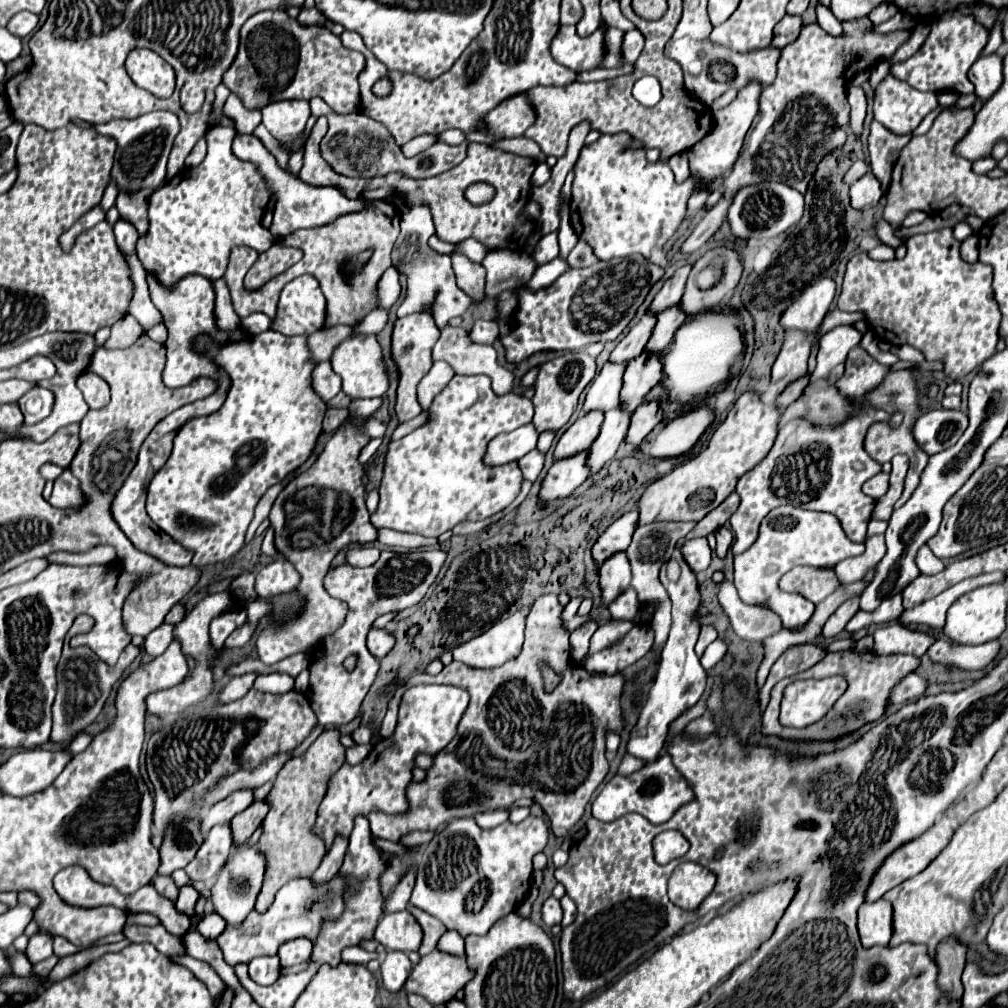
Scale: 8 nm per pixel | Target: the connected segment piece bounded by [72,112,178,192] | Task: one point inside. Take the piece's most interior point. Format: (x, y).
(144, 143)

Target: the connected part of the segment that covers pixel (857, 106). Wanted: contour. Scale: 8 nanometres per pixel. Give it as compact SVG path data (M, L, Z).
M852 88L852 94L848 96L850 100L850 128L852 132L860 134L862 130L862 122L866 116L866 96L862 88Z

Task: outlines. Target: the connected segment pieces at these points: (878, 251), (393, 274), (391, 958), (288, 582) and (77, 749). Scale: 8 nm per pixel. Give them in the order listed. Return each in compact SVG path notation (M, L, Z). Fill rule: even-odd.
M878 244L876 248L872 248L872 250L868 252L868 256L870 256L872 260L892 260L892 258L894 258L894 248L890 248L890 246L886 246L886 244Z
M390 266L380 278L380 308L390 308L400 296L400 272Z
M388 952L384 962L380 964L382 986L388 992L400 992L404 988L404 982L410 976L410 970L412 964L404 952Z
M278 558L276 562L258 570L256 594L268 598L282 592L292 592L298 586L298 582L300 582L300 574L296 572L296 568L292 568L292 564Z
M80 734L80 736L76 736L76 740L66 750L72 752L72 754L80 754L80 752L84 752L88 748L92 738L94 738L94 734Z

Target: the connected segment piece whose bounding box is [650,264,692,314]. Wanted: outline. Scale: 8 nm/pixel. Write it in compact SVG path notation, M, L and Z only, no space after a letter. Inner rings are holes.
M686 264L682 268L678 268L660 288L660 292L656 294L654 302L650 304L650 308L656 308L656 314L660 314L664 308L668 308L668 304L678 304L682 294L684 294L684 286L686 286L686 278L692 270L692 264Z

